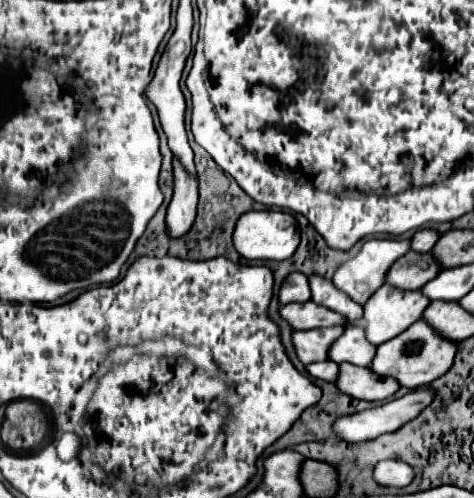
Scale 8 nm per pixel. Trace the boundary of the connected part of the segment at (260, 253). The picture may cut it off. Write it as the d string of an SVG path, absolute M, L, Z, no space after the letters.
M252 210L240 216L234 230L234 246L246 260L278 260L280 262L280 260L290 258L300 244L300 234L296 226L298 226L296 218L288 212Z

